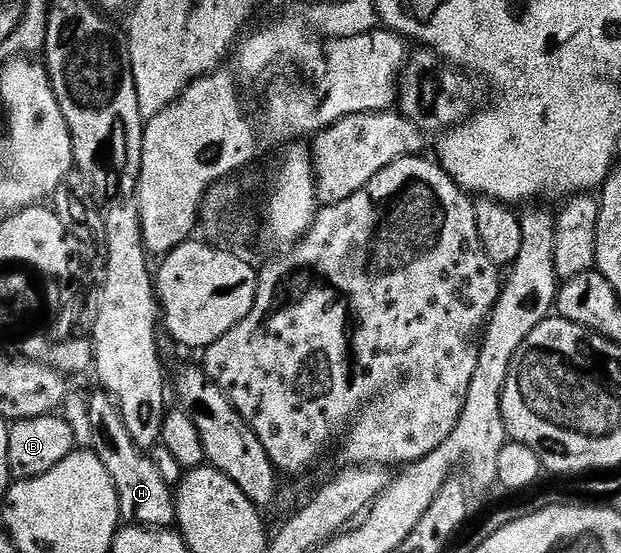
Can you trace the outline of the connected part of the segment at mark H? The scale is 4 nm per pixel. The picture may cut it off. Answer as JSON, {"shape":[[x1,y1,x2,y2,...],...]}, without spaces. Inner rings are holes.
{"shape":[[97,392,88,402,88,422,92,425,91,449,102,460,106,472,110,472,110,480,114,480,114,488,118,492,118,508,120,517,125,523,147,526,154,530,171,527,176,520,176,496,173,487,162,480,157,466,145,451,130,440,130,432,126,429,126,420,122,420,119,404,111,395]]}

